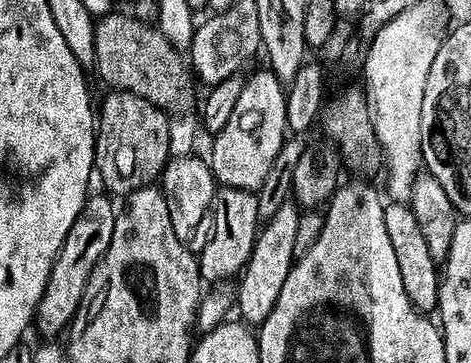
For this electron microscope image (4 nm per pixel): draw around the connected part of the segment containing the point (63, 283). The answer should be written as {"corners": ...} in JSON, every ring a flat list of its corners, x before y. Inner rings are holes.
{"corners":[[90,194,85,200,79,217,75,217,75,225,67,233,63,245,53,262,51,277,47,277,47,285,43,289,43,297,39,297,35,316,35,331,41,337,57,337,72,323,79,305,83,301,83,293,87,289,87,281,95,269,95,265,107,253,107,245,111,245,111,233,115,233,117,211,113,207,114,200,108,194]]}

